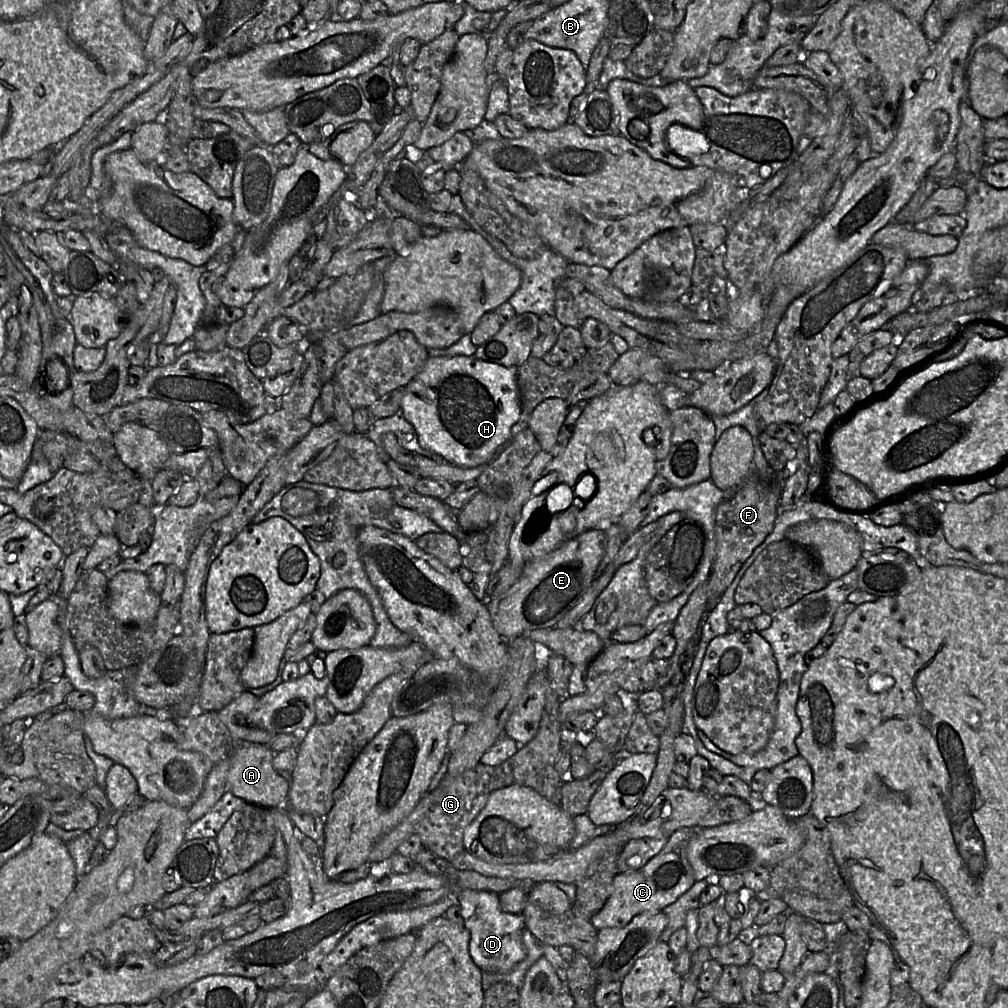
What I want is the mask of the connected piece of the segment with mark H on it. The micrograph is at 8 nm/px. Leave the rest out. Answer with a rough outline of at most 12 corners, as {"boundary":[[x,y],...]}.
{"boundary":[[430,356],[401,411],[420,446],[492,461],[521,415],[517,368]]}

